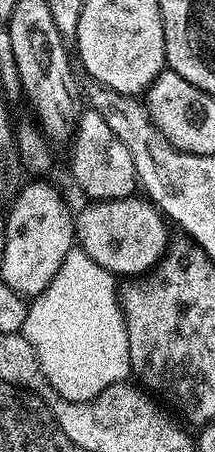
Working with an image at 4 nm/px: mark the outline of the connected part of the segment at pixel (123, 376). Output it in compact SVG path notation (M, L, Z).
M75 247L64 263L60 263L56 279L44 287L39 297L29 302L21 334L36 351L36 359L50 386L69 401L90 401L100 395L100 391L123 384L131 376L126 317L122 313L120 288L114 281L117 281L115 274L100 267L100 263L96 263L96 259L88 256L81 247Z

